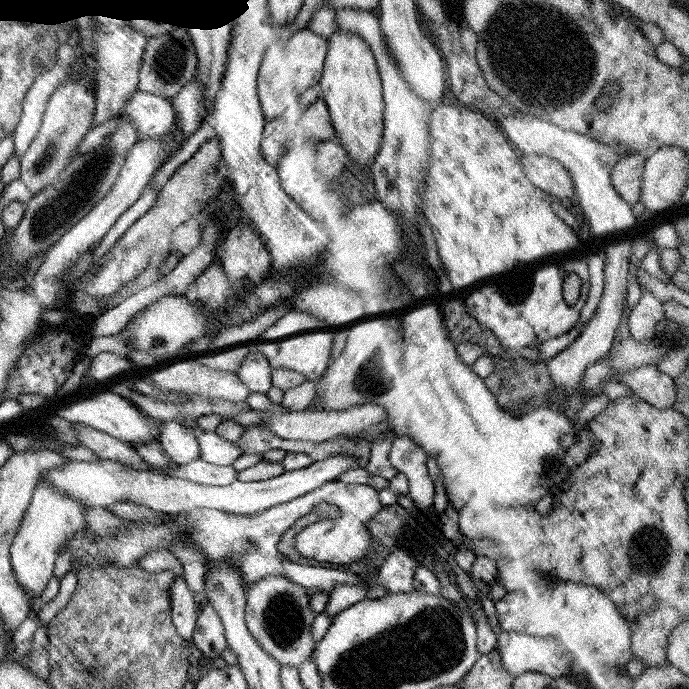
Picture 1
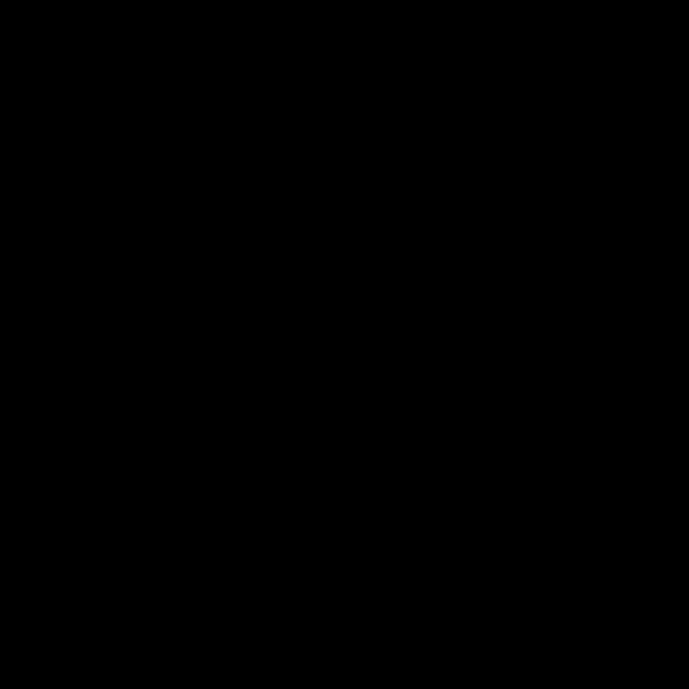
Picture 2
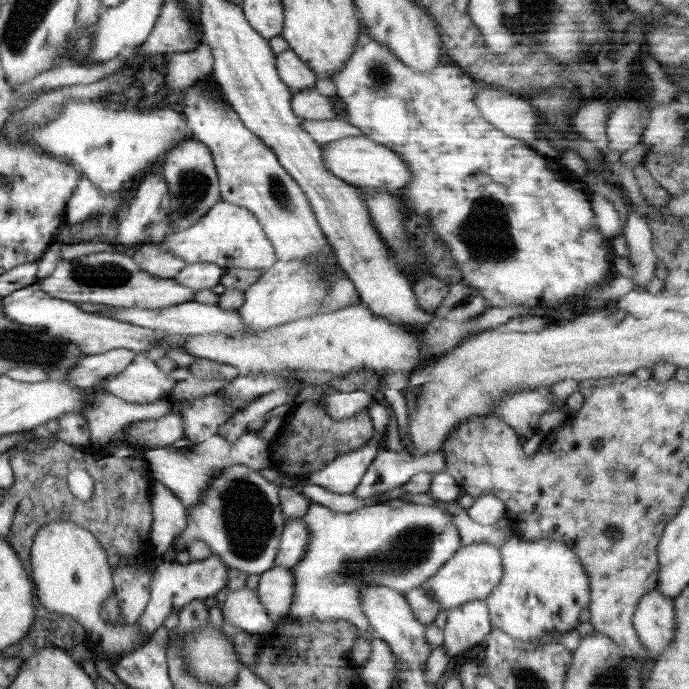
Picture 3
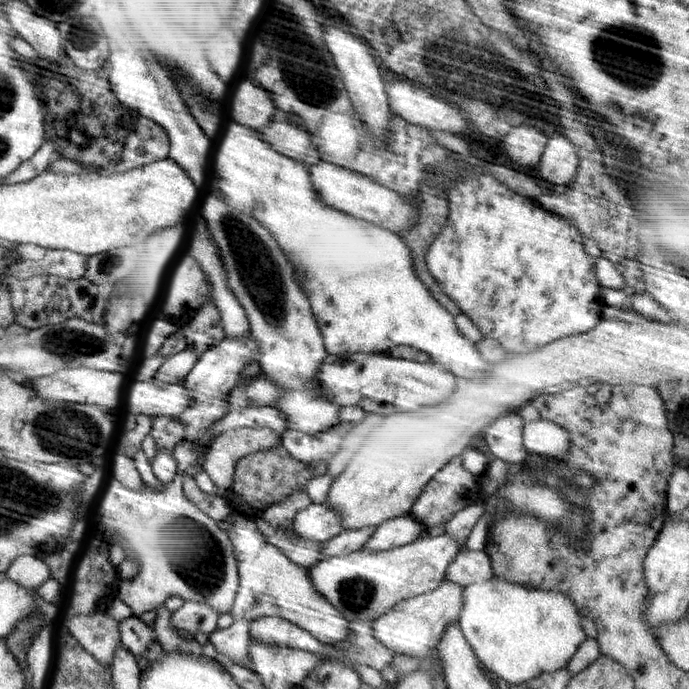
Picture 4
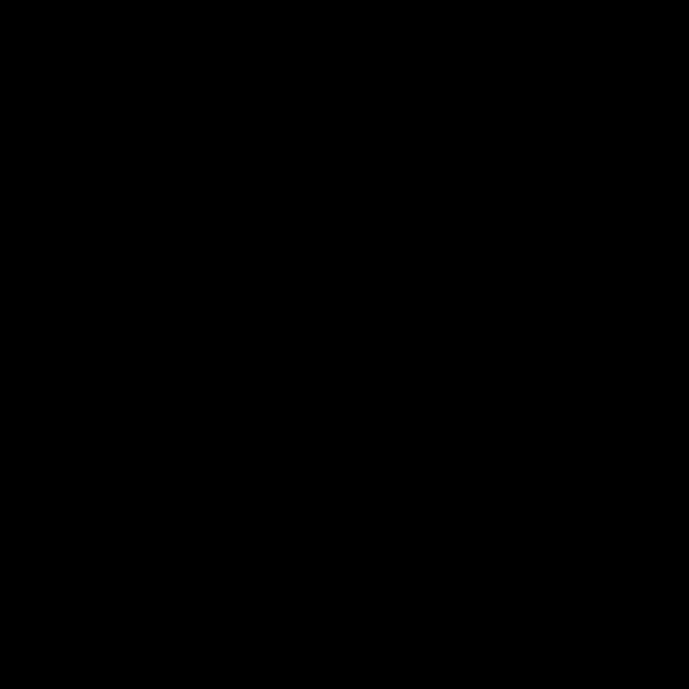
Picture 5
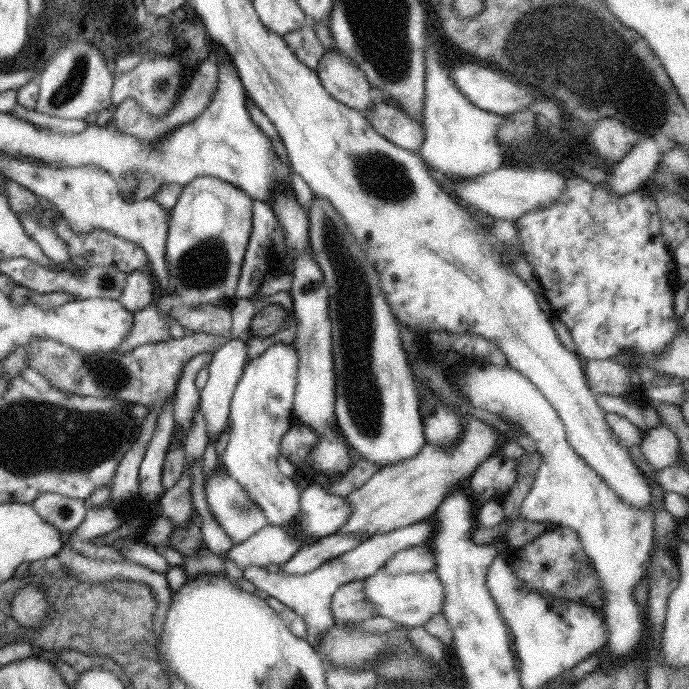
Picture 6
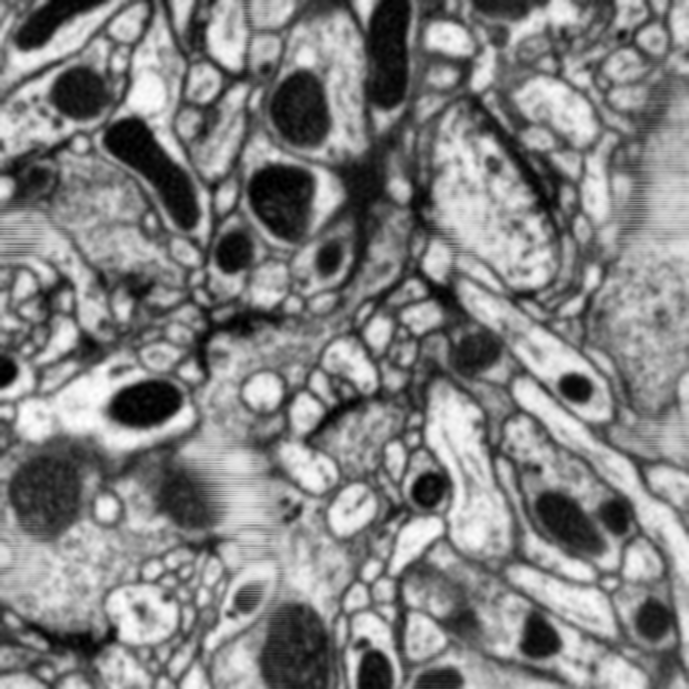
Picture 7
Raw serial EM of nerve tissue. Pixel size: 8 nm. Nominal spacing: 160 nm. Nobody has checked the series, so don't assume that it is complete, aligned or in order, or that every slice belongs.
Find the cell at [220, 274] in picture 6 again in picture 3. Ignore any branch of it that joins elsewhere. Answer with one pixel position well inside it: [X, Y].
[188, 170]

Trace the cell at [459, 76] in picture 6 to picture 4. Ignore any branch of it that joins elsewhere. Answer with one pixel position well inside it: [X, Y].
[408, 101]

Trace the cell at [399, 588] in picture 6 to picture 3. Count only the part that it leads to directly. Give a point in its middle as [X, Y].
[476, 571]

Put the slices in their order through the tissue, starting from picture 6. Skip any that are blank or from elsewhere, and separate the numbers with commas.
6, 4, 3, 1, 7

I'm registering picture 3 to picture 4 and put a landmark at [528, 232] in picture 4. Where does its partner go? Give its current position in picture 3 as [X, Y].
[570, 213]

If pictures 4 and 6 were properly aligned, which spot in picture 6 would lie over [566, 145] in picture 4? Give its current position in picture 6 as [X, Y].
[662, 136]

